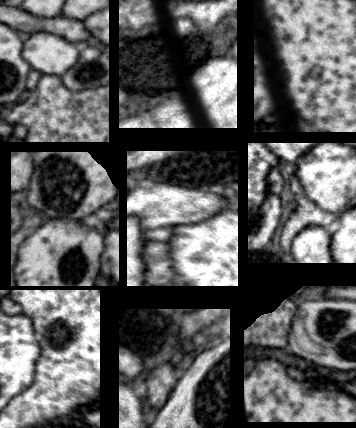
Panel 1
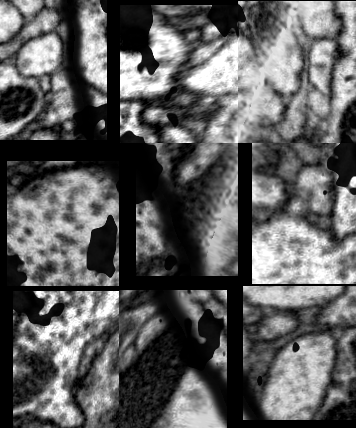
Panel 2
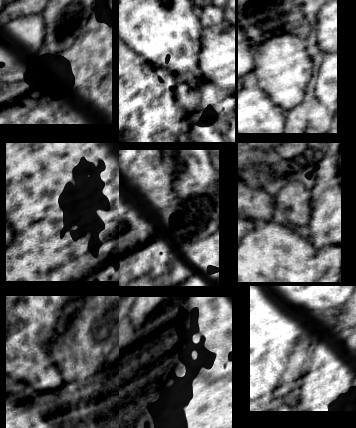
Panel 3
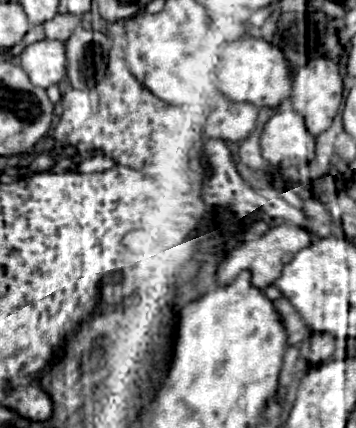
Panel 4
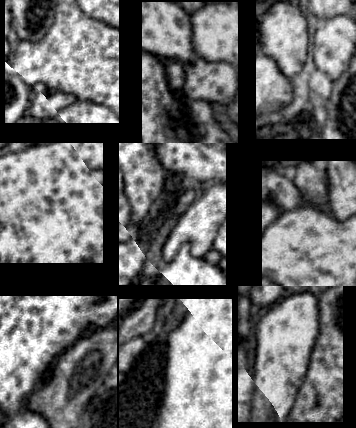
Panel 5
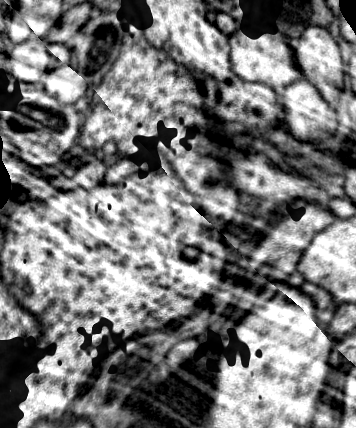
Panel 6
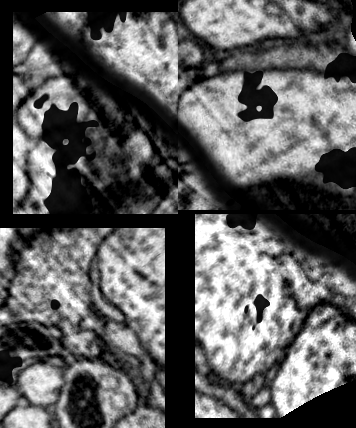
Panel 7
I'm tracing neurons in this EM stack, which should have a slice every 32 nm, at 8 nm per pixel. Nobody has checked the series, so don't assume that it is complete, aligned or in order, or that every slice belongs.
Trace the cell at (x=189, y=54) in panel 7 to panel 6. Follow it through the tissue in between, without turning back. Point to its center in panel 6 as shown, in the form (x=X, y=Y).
(x=348, y=319)

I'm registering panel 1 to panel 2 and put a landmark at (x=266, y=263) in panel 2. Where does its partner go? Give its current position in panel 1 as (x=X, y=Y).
(x=223, y=239)

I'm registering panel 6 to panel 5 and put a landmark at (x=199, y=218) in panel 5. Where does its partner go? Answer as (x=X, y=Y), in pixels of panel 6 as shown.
(x=279, y=243)

